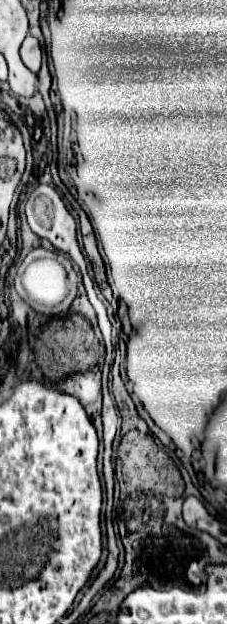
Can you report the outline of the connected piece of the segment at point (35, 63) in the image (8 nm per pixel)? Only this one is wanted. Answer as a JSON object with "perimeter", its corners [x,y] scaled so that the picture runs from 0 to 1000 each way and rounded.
{"perimeter":[[[119,58],[101,64],[101,71],[93,71],[93,96],[128,112],[145,112],[145,115],[172,112],[172,106],[181,106],[181,74],[172,74],[163,61]]]}

